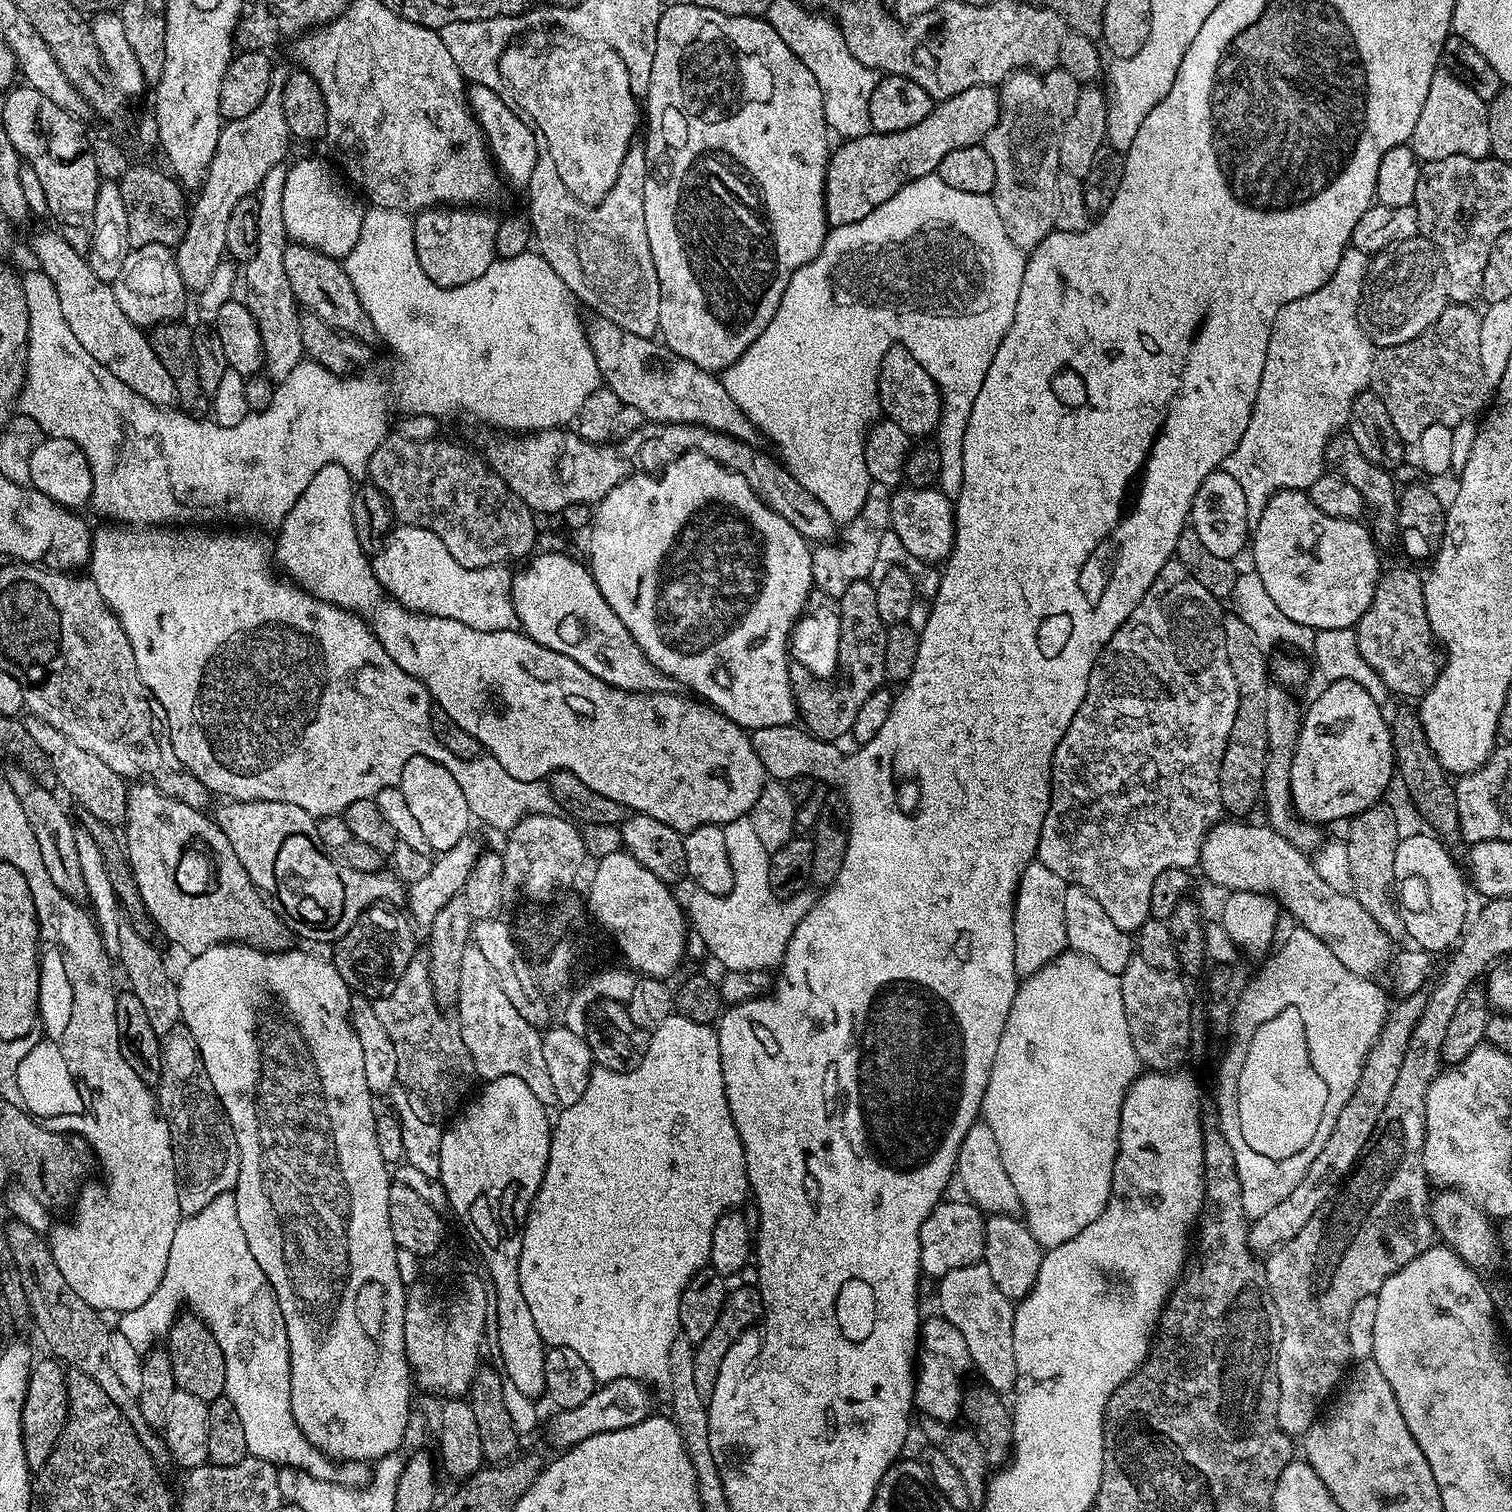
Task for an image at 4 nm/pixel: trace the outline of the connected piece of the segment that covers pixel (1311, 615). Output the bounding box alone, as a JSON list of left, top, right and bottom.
[1250,488,1382,630]

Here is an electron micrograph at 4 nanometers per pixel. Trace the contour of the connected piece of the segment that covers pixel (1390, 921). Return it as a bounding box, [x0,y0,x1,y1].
[1346,806,1404,938]

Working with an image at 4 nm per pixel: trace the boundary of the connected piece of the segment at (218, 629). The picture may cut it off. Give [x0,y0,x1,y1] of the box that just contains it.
[86,526,448,818]

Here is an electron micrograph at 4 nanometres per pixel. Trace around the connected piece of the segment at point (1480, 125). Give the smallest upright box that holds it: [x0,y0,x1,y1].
[1410,70,1492,162]

